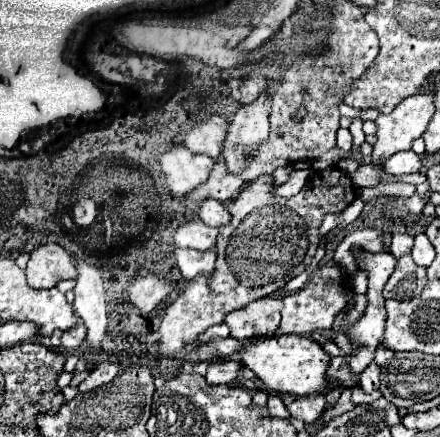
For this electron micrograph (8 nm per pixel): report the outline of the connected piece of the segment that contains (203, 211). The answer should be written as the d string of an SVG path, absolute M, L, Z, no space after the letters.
M207 199L201 209L199 209L199 217L203 223L207 223L209 227L223 227L225 223L231 221L231 215L227 211L227 207L215 199Z

